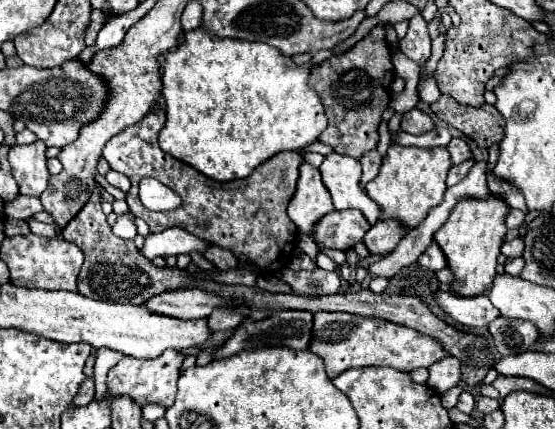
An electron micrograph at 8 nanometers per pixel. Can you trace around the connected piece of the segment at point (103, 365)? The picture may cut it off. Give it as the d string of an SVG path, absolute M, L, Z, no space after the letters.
M99 349L97 353L97 361L95 361L95 397L101 399L103 393L107 391L107 371L121 359L124 355L112 349Z

